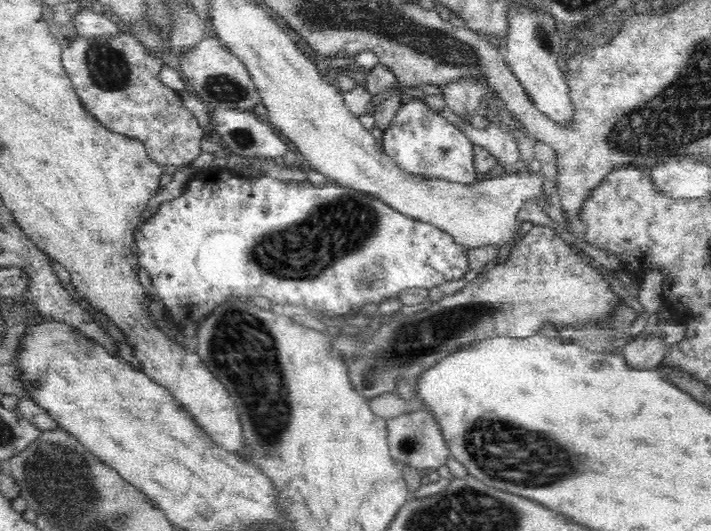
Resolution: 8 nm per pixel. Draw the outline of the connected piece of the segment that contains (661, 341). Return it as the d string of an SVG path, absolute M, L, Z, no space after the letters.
M650 331L632 339L620 352L631 368L659 371L669 347L664 333Z

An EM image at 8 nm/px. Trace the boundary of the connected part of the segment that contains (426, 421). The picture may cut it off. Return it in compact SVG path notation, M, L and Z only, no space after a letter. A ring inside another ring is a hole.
M424 408L390 418L387 421L387 431L390 454L399 465L410 462L406 460L408 448L404 452L404 440L410 442L410 432L414 432L416 436L416 448L418 448L414 454L414 458L418 460L416 468L424 472L434 470L442 466L446 456L450 455L433 415ZM400 434L404 434L402 440Z

